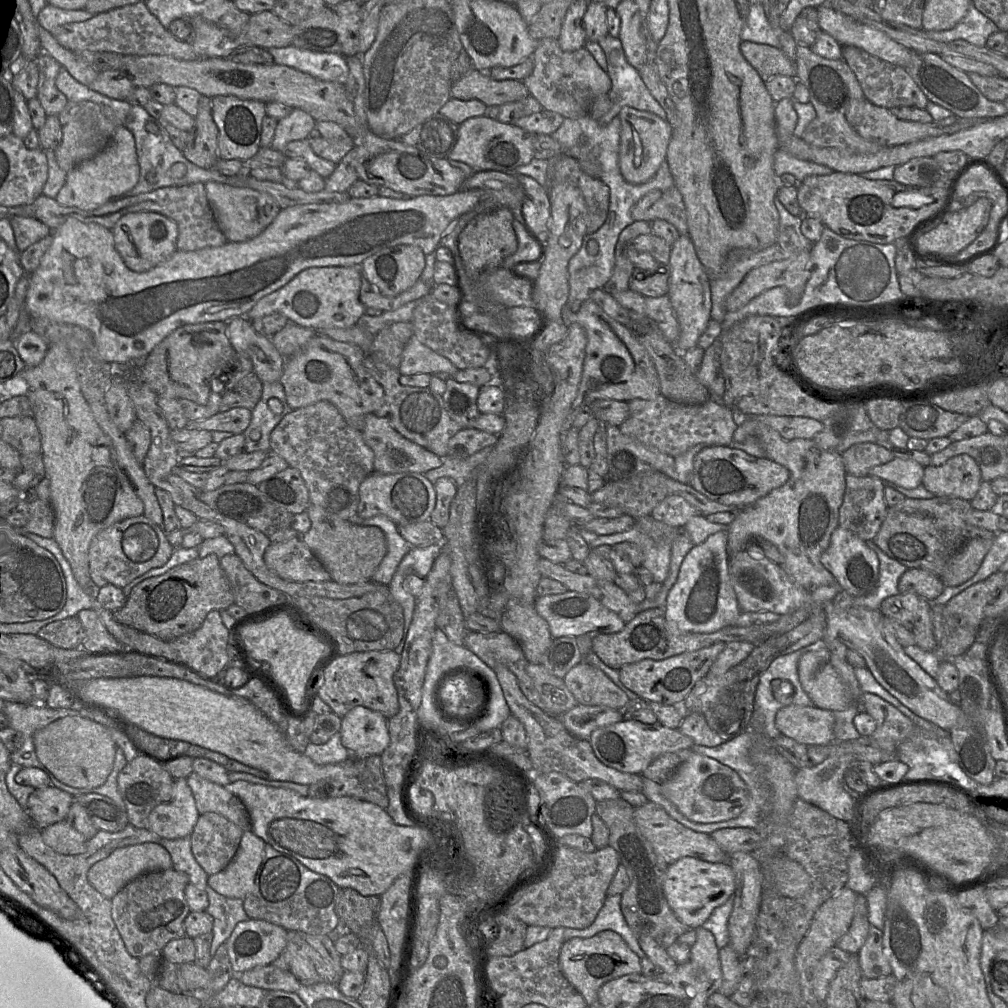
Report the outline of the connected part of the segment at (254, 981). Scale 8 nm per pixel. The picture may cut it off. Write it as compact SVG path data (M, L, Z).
M273 964L256 967L252 970L236 974L245 985L263 990L295 992L300 987L300 981L289 971L281 970Z

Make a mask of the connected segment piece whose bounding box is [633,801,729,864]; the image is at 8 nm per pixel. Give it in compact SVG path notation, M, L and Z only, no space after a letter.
M647 801L642 806L634 808L634 821L641 834L651 844L654 851L667 864L672 864L682 857L694 857L711 863L728 861L725 853L716 841L707 833L696 832L673 819L661 806Z

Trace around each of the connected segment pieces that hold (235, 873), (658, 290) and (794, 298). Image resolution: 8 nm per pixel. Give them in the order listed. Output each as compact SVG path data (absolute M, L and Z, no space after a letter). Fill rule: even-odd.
M245 830L235 857L224 870L209 876L208 886L227 898L244 899L253 890L265 844L251 830Z
M656 263L650 270L634 268L629 280L629 290L643 297L661 297L668 294L671 268L668 264Z
M804 250L785 260L758 266L728 296L727 311L737 311L761 293L779 286L788 291L788 305L796 306L801 301L812 269L810 250Z

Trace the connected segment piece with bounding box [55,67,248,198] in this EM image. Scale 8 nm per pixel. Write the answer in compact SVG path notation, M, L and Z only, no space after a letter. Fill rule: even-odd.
M63 67L56 77L55 84L67 97L68 101L91 101L97 103L104 108L105 112L111 119L118 124L122 124L133 133L140 166L140 175L134 188L117 198L135 196L163 187L183 186L198 182L205 184L208 181L214 181L238 187L243 185L244 177L245 175L248 175L246 169L237 175L227 176L213 168L201 168L187 160L183 155L183 151L179 150L171 141L165 130L165 126L153 118L146 111L145 107L138 106L134 102L127 100L115 100L93 91L88 86L77 81L73 76L71 76L69 71ZM125 117L126 120L124 121Z

